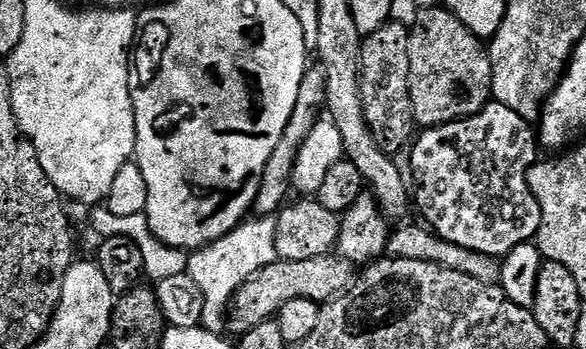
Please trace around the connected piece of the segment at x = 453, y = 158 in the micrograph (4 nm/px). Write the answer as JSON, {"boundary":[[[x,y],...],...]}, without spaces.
{"boundary":[[[489,101],[478,114],[472,115],[468,119],[459,119],[441,127],[430,127],[421,130],[418,140],[410,149],[412,169],[415,175],[414,201],[415,204],[417,201],[420,205],[420,208],[418,208],[419,214],[424,215],[426,220],[430,221],[430,225],[433,226],[436,235],[445,239],[447,242],[452,242],[456,246],[461,246],[462,249],[472,250],[474,254],[503,257],[509,255],[513,247],[517,247],[523,243],[533,242],[539,236],[540,226],[542,225],[542,209],[538,205],[538,201],[528,184],[528,170],[538,162],[536,147],[538,148],[538,135],[534,130],[533,124],[527,119],[518,117],[518,113],[514,113],[514,109],[506,109],[506,105],[495,101]]]}

